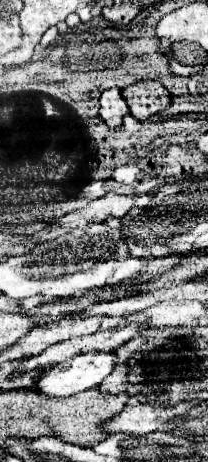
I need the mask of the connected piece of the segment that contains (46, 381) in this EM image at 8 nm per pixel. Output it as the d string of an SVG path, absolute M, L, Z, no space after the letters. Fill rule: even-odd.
M89 351L53 365L35 385L49 397L69 397L99 387L117 363L115 351Z

